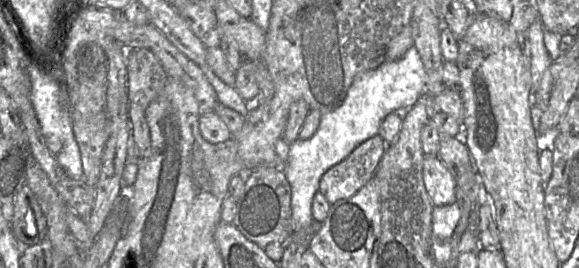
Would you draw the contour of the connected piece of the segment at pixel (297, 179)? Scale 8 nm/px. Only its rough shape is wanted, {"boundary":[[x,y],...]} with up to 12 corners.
{"boundary":[[415,45],[359,73],[312,137],[284,147],[293,237],[313,235],[320,179],[426,93]]}

